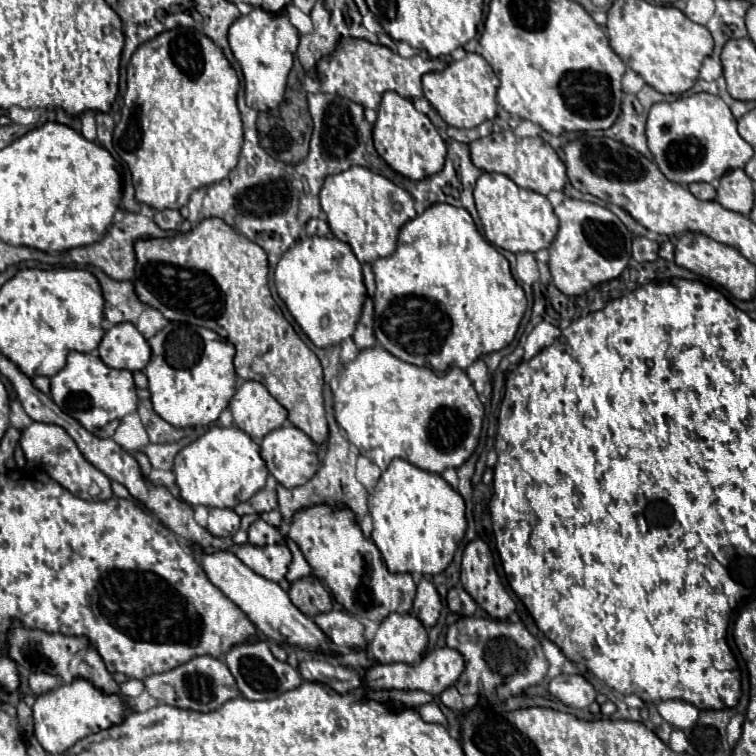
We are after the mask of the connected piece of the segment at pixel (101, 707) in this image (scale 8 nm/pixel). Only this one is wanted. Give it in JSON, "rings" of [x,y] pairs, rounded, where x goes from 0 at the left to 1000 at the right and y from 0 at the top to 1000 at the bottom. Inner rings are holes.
{"rings":[[[98,897],[93,905],[77,905],[71,913],[53,918],[48,923],[45,939],[45,974],[66,997],[82,997],[95,989],[103,979],[127,971],[132,966],[143,966],[167,952],[167,944],[175,939],[167,931],[167,921],[159,915],[140,918],[127,910],[114,897]]]}

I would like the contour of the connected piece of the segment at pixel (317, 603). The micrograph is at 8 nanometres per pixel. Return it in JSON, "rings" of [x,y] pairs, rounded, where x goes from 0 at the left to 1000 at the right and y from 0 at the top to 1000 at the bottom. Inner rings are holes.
{"rings":[[[405,762],[392,767],[381,786],[386,799],[410,817],[426,810],[437,810],[442,804],[437,783],[426,775],[426,770],[418,762]]]}

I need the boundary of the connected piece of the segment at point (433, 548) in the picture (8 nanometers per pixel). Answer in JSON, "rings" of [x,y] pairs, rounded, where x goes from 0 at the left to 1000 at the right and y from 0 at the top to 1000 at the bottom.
{"rings":[[[521,606],[516,616],[505,624],[497,646],[489,652],[487,660],[488,677],[483,681],[491,684],[492,696],[480,696],[479,704],[497,717],[500,728],[505,730],[516,757],[542,757],[542,759],[582,759],[598,743],[601,730],[614,712],[616,704],[616,669],[614,659],[582,630],[563,624],[540,608]]]}

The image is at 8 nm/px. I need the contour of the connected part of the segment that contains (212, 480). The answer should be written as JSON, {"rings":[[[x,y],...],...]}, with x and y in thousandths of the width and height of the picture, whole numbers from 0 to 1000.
{"rings":[[[280,563],[262,582],[235,598],[230,627],[243,664],[254,669],[270,667],[275,672],[310,672],[352,643],[354,619],[344,603],[344,590],[325,571],[307,563]]]}

